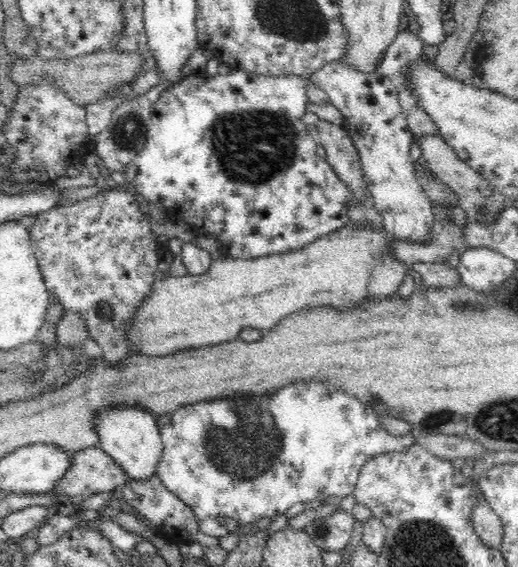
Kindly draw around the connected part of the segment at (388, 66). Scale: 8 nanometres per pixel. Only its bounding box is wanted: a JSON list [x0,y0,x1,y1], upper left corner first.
[377,27,423,80]

